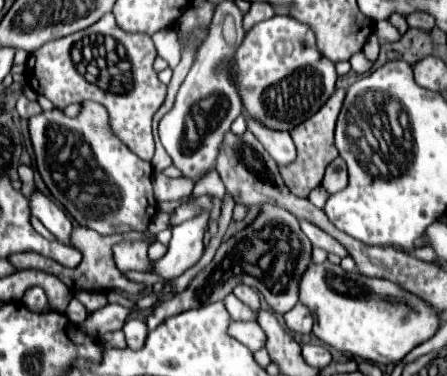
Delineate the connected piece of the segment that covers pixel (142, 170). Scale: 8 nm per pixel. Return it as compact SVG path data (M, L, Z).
M84 102L82 112L76 118L68 118L60 110L42 112L30 118L30 138L36 152L36 166L52 196L80 226L96 230L102 236L130 230L144 232L148 230L152 216L158 212L158 204L152 196L152 164L130 152L130 148L110 130L108 112L96 102Z

